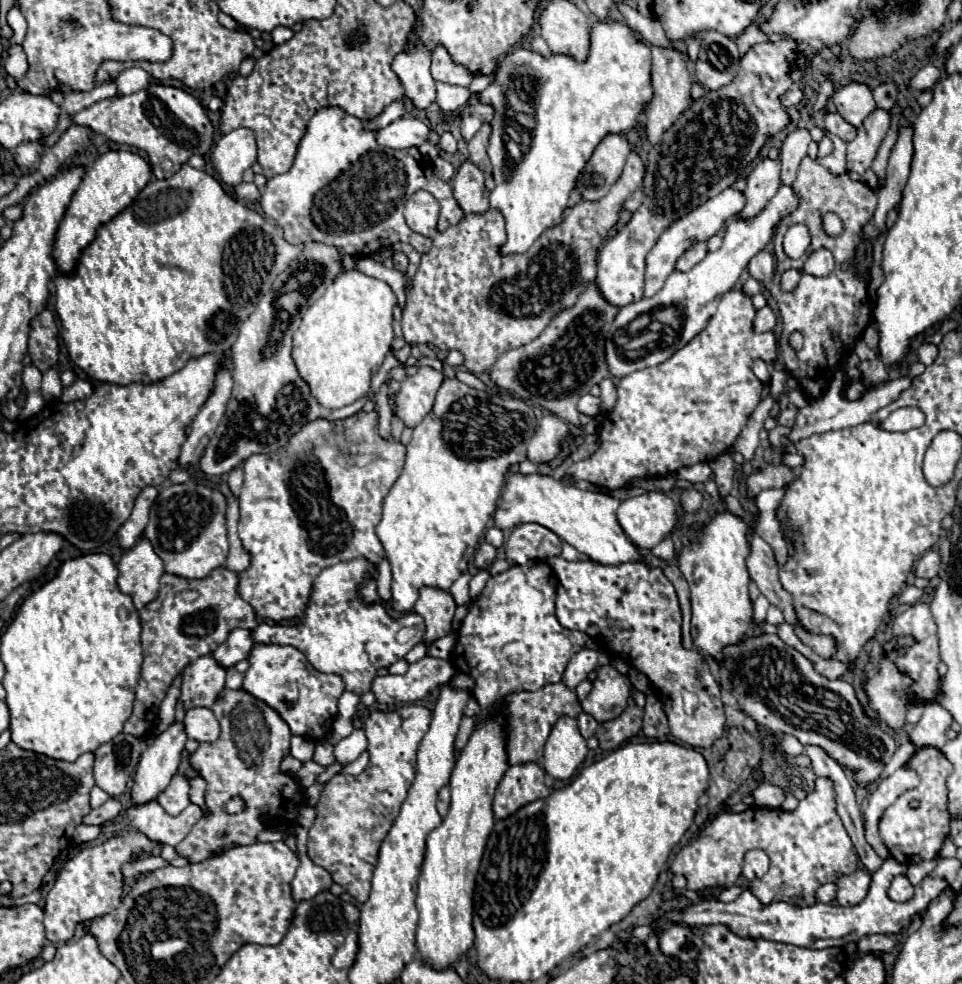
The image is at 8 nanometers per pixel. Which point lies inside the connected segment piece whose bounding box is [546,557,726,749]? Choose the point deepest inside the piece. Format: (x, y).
(633, 606)

